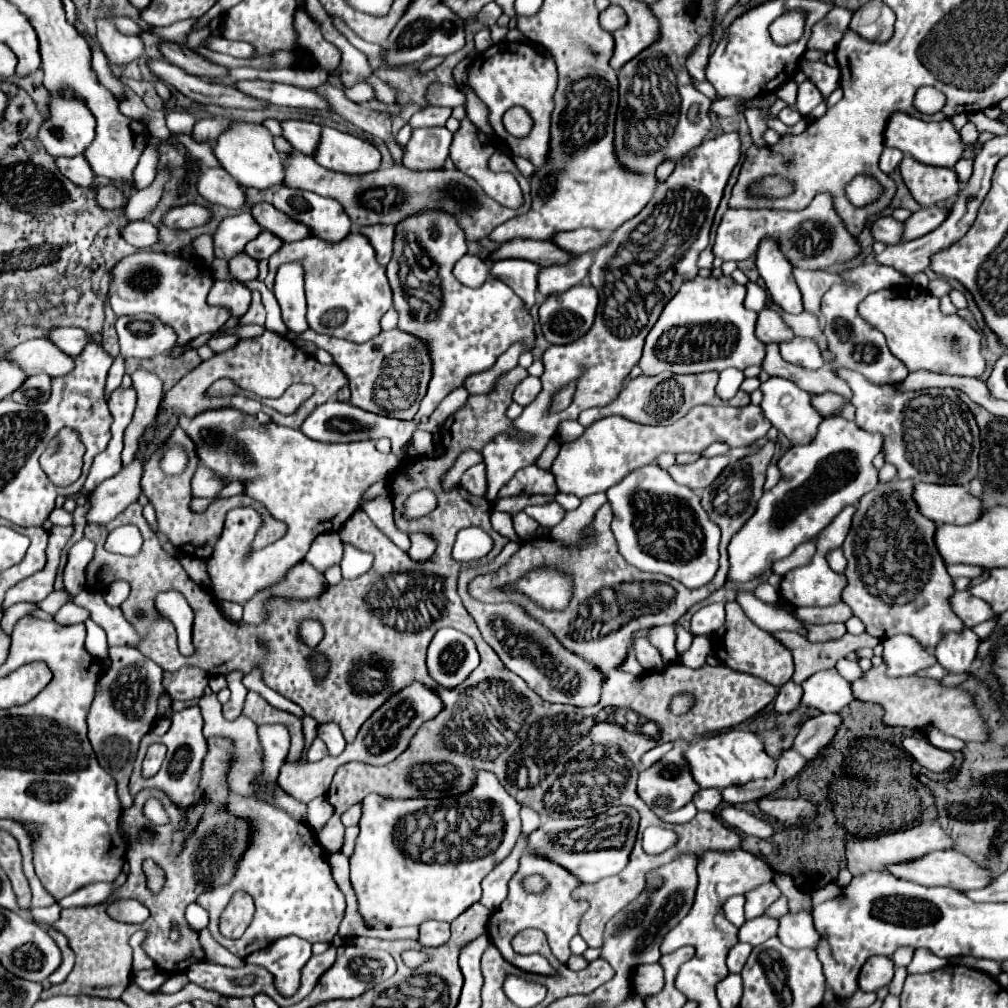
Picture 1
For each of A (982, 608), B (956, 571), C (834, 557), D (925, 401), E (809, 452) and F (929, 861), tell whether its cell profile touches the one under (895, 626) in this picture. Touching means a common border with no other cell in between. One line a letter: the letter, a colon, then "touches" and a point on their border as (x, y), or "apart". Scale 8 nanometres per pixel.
A: touches (954, 612)
B: touches (948, 573)
C: touches (845, 559)
D: touches (905, 479)
E: touches (866, 493)
F: apart

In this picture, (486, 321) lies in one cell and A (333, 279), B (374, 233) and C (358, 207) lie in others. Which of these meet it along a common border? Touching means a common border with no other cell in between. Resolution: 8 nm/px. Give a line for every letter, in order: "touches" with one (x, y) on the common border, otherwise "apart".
A: touches (390, 286)
B: touches (392, 246)
C: touches (440, 208)

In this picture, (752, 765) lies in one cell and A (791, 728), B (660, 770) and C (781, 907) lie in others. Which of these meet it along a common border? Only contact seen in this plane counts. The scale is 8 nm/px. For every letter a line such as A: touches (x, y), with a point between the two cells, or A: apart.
A: touches (761, 741)
B: touches (690, 770)
C: apart

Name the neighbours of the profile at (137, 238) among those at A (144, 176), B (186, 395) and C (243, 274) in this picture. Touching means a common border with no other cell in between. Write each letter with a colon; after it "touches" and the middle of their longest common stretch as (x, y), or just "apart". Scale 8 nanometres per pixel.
A: apart
B: apart
C: apart

